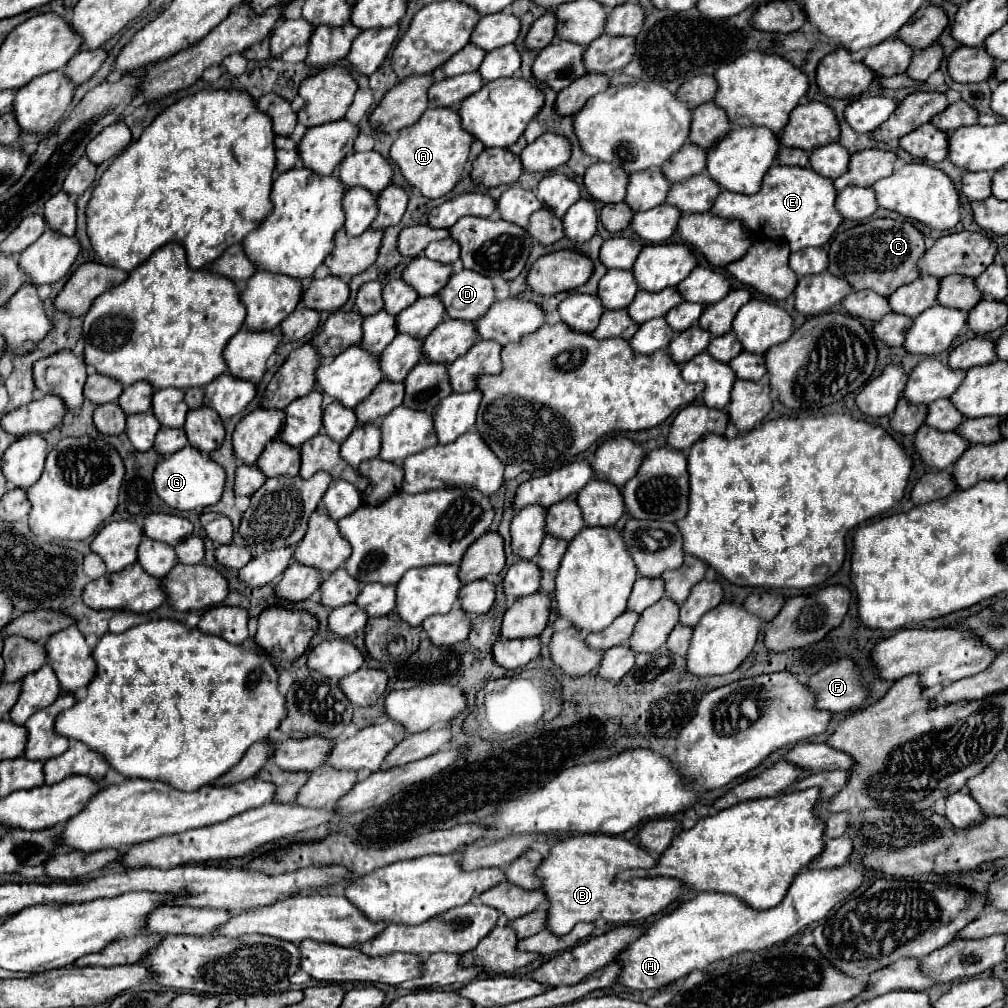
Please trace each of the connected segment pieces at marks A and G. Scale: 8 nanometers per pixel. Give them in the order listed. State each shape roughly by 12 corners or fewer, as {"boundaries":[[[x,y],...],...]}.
{"boundaries":[[[427,108],[389,158],[425,198],[455,188],[473,136]],[[185,446],[153,472],[155,494],[173,510],[221,500],[225,472]]]}

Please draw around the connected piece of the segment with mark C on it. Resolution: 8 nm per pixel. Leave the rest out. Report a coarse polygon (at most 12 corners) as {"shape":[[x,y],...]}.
{"shape":[[877,218],[839,232],[829,272],[891,296],[919,278],[923,234]]}

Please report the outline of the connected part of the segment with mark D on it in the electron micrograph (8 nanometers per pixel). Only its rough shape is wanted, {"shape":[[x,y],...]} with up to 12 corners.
{"shape":[[463,268],[437,298],[475,322],[495,302],[489,278]]}

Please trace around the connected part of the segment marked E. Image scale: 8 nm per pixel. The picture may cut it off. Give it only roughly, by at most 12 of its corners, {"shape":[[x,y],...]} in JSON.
{"shape":[[773,164],[753,196],[711,212],[791,252],[841,224],[833,180]]}

